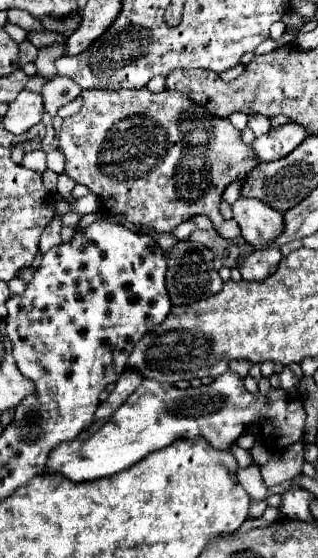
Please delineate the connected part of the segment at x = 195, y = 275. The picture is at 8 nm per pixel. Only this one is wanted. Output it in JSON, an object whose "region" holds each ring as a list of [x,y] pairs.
{"region":[[[179,241],[169,251],[165,251],[165,257],[167,257],[167,291],[173,305],[191,305],[221,291],[223,281],[217,269],[213,267],[213,253],[205,245],[195,241]]]}

